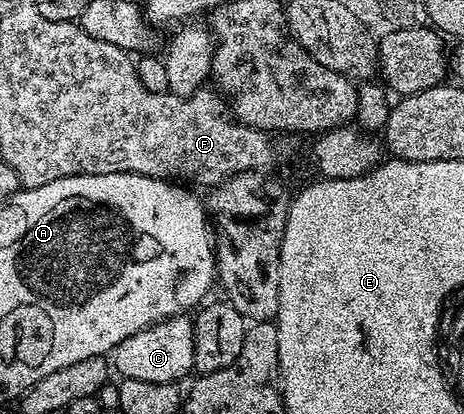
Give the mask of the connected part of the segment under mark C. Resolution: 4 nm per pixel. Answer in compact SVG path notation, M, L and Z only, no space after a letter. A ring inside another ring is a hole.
M182 313L172 319L164 319L161 323L127 337L111 352L111 367L118 371L121 379L134 379L135 381L155 381L156 383L180 384L185 374L193 371L193 319L188 314Z

